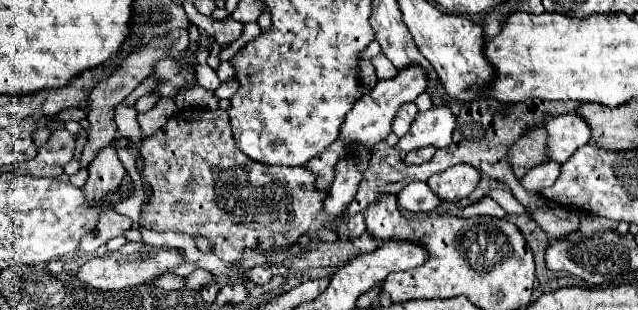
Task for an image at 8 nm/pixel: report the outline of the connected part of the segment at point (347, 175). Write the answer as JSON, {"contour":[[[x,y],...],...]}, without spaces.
{"contour":[[[352,157],[342,159],[336,165],[336,179],[328,191],[328,197],[324,199],[324,213],[330,217],[338,217],[346,211],[348,203],[354,199],[358,185],[362,181],[362,173],[356,169],[356,163]]]}

